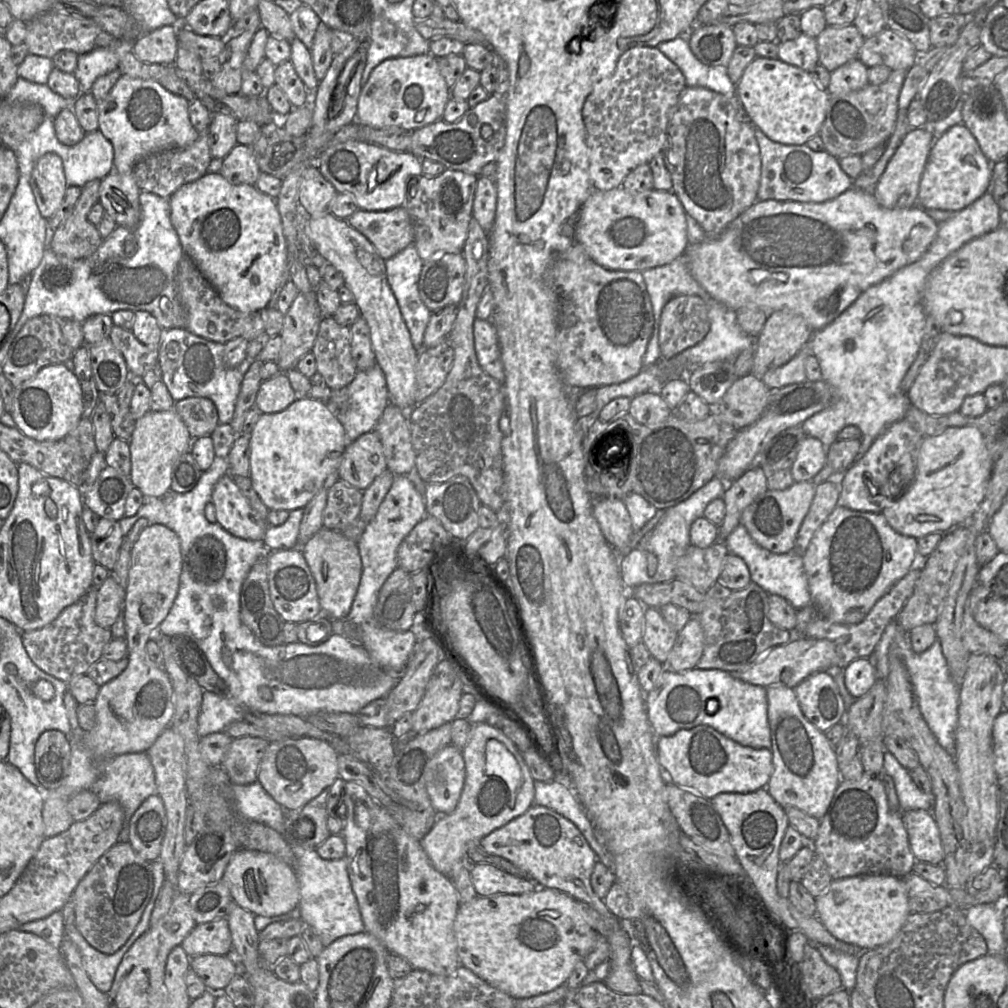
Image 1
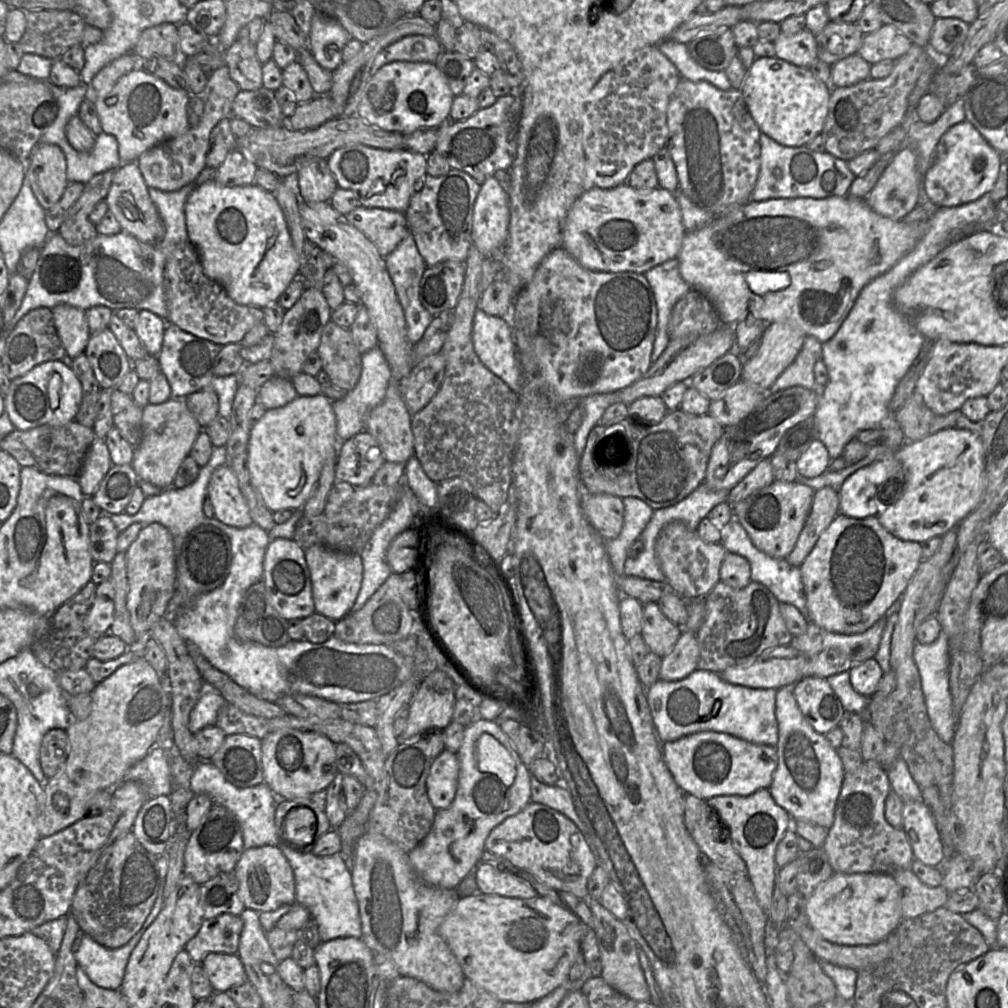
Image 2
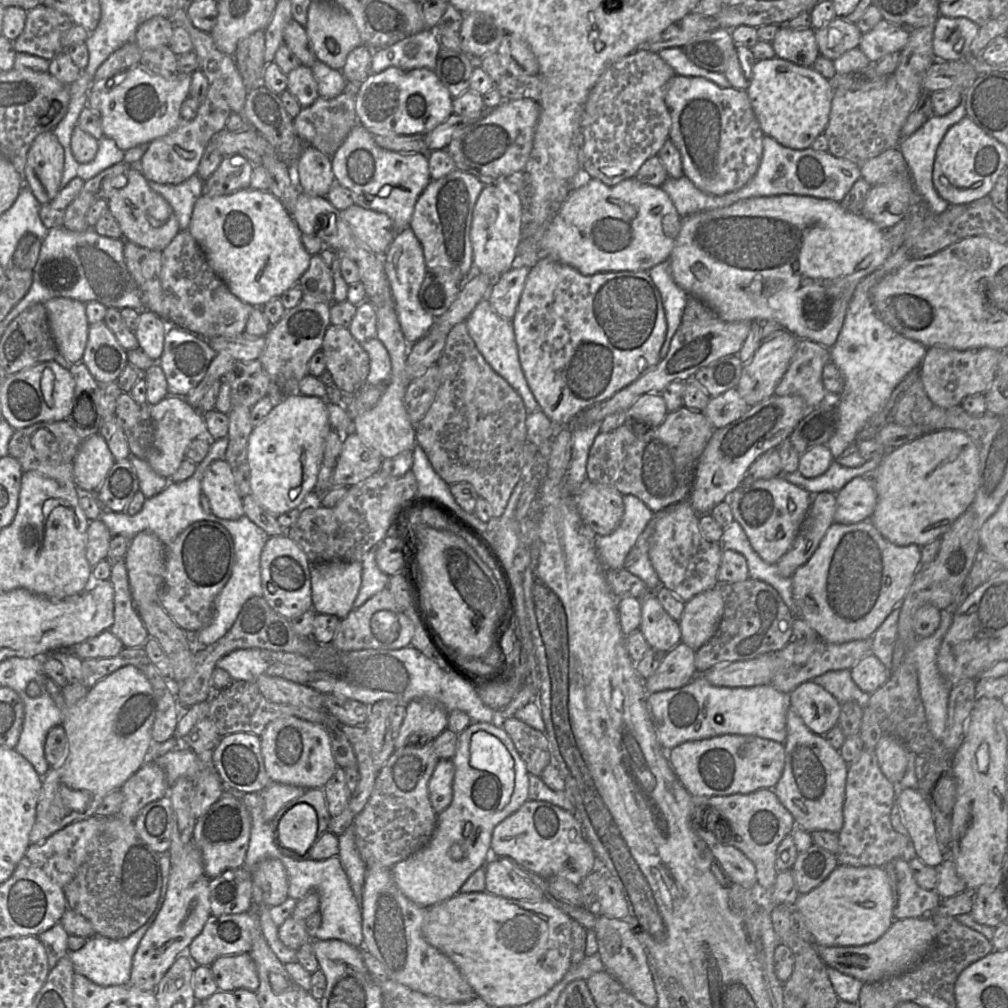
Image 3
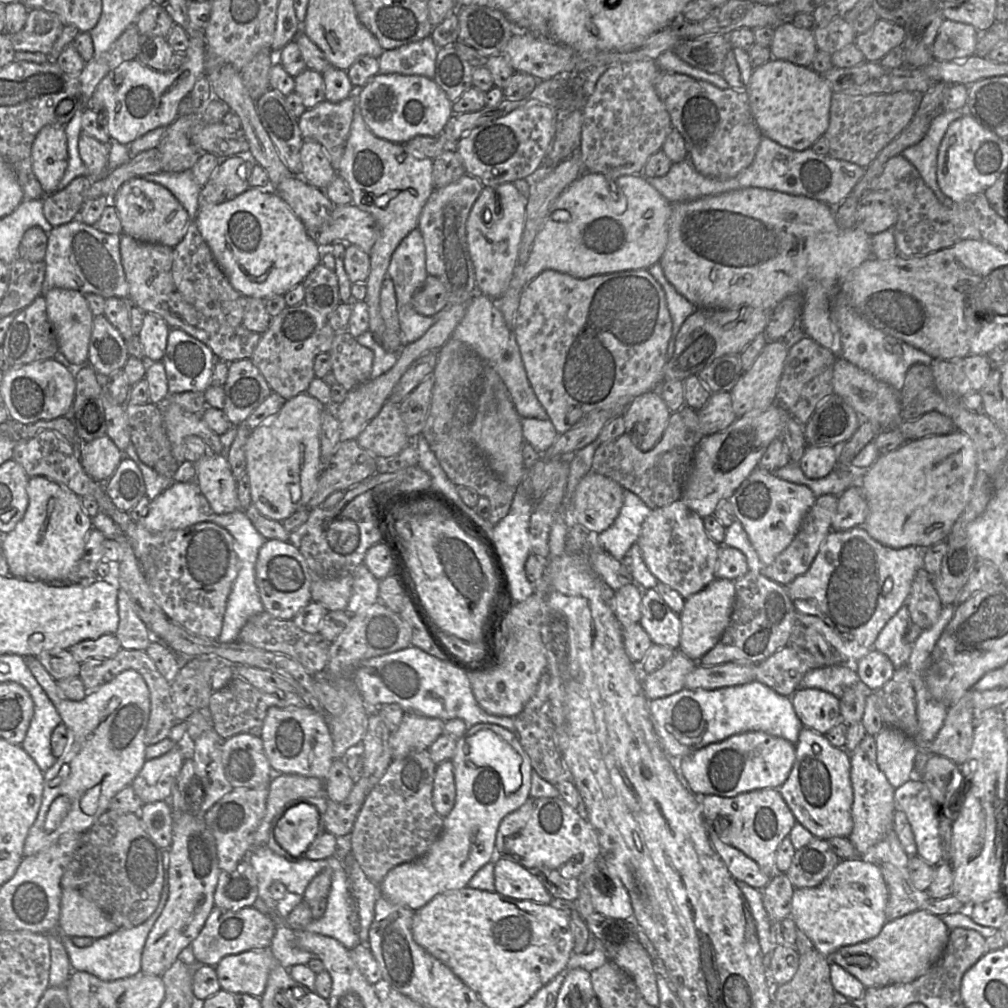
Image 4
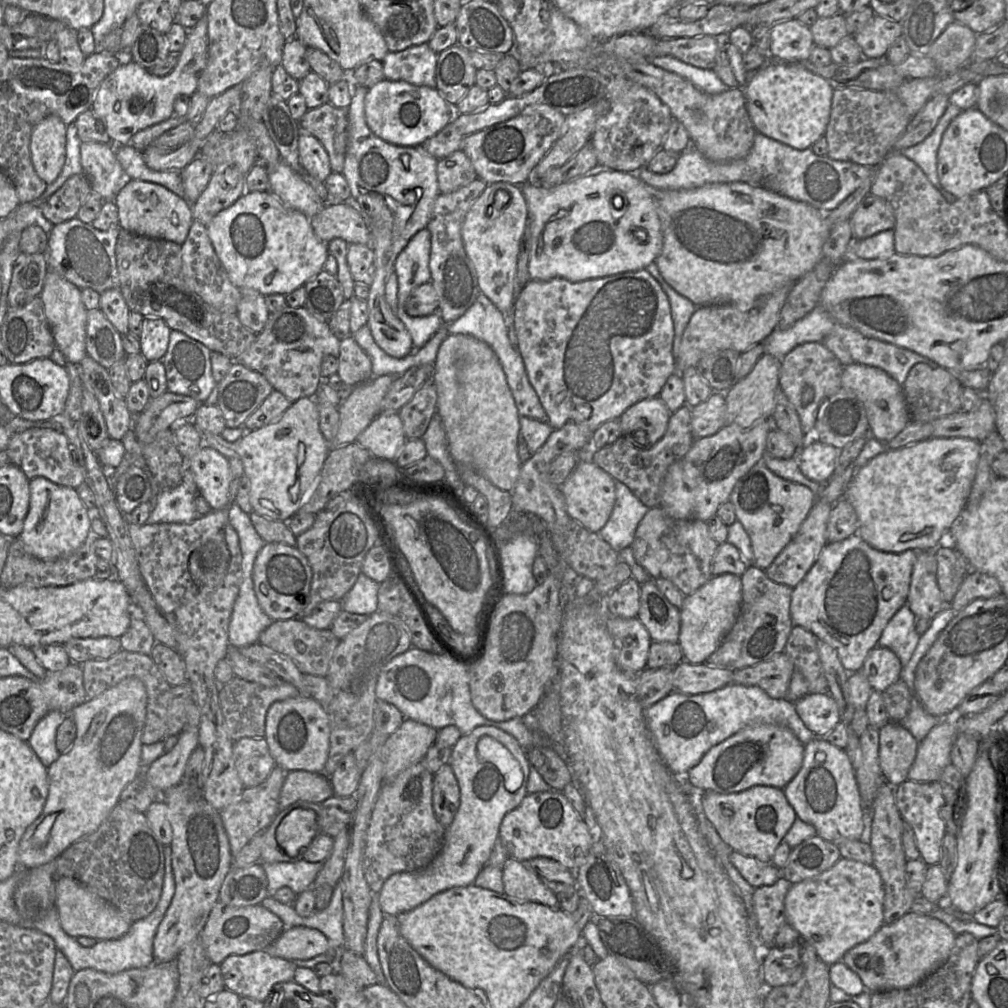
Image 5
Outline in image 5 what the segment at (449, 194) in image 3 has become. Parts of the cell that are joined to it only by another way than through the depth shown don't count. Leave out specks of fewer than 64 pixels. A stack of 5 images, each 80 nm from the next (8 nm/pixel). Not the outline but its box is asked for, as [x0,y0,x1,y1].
[426,178,487,324]

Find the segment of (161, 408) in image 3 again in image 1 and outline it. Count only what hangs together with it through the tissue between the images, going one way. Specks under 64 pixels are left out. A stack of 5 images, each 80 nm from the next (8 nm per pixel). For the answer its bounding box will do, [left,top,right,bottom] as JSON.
[129,407,192,497]

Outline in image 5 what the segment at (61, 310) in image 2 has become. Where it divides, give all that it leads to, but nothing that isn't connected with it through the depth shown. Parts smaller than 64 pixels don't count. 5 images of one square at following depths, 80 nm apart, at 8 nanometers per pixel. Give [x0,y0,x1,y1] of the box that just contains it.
[39,270,87,364]

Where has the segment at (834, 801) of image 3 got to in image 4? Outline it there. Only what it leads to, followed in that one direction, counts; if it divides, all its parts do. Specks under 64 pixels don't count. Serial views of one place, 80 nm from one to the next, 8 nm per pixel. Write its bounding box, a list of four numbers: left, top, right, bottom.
[779,727,854,840]

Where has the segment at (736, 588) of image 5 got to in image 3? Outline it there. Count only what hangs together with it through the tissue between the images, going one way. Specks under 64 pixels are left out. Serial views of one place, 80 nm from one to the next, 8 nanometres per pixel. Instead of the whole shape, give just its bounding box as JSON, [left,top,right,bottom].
[679,582,724,652]

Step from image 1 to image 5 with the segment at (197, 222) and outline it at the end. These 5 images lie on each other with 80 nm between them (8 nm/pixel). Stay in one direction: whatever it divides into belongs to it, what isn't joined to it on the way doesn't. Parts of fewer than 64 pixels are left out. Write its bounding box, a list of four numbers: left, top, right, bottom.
[206,190,329,296]

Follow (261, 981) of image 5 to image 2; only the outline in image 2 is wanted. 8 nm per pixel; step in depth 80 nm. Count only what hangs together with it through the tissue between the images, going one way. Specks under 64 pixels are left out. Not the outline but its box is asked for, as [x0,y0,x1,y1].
[201,953,248,992]

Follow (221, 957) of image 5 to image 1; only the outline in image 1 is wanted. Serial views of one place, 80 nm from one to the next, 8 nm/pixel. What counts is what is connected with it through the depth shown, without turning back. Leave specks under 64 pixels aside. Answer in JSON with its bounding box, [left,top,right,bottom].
[181,918,233,958]

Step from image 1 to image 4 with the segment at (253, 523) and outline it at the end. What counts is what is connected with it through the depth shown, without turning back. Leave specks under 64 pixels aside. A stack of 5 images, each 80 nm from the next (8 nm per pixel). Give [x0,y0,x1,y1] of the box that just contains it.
[195,453,241,514]

